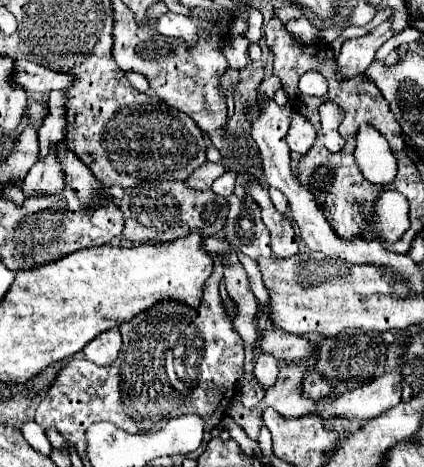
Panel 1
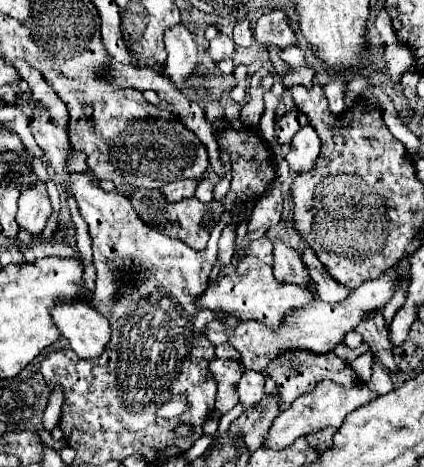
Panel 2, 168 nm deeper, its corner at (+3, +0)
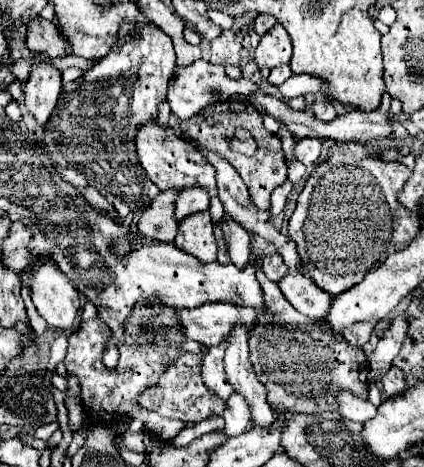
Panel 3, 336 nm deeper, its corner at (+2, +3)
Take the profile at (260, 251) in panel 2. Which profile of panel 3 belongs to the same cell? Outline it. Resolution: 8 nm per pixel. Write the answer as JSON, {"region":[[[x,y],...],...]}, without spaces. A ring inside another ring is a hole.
{"region":[[[262,258],[262,272],[272,280],[272,282],[280,282],[280,278],[288,272],[288,266],[284,264],[282,258]]]}

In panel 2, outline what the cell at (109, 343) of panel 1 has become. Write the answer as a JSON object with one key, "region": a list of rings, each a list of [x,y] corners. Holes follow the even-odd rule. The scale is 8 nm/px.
{"region":[[[81,301],[57,303],[53,323],[81,359],[99,357],[111,337],[109,321]]]}

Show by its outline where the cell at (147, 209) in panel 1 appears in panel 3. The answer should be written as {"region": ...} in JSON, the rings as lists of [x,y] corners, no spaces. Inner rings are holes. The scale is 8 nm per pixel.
{"region":[[[210,212],[190,214],[180,222],[174,246],[196,256],[196,258],[216,258],[216,240],[212,234]]]}

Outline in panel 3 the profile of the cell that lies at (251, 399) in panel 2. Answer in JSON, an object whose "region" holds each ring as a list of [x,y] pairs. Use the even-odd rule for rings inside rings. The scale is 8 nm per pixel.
{"region":[[[232,394],[226,402],[224,410],[224,420],[226,420],[226,434],[228,436],[238,436],[250,426],[250,406],[242,394]]]}

